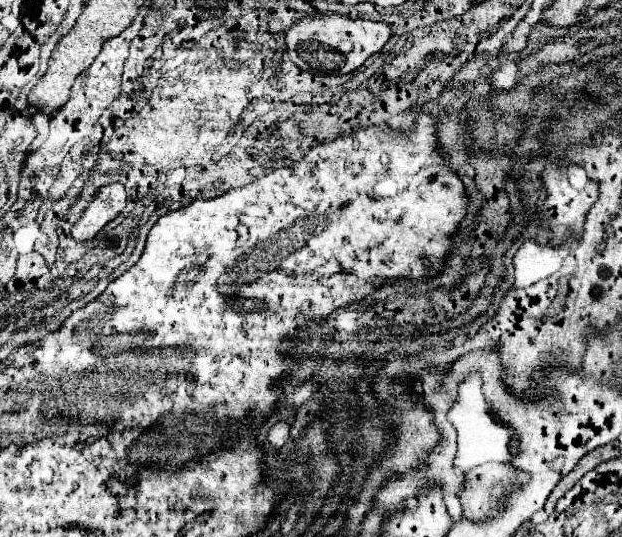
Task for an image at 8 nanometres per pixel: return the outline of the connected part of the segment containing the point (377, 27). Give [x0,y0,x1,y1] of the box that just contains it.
[285,16,393,76]

